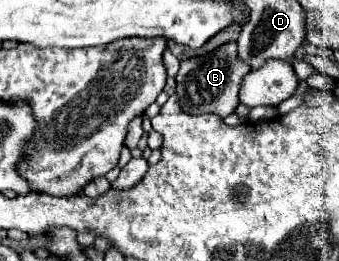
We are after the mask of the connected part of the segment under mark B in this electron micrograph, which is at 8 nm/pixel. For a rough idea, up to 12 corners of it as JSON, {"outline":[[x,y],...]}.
{"outline":[[237,43],[181,61],[181,109],[225,119],[249,73]]}

